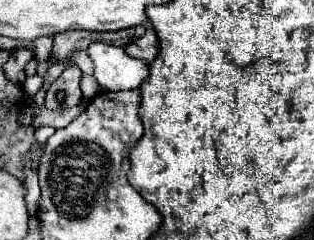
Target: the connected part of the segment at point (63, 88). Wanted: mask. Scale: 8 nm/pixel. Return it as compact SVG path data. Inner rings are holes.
M66 67L62 75L50 85L46 93L46 107L52 111L64 109L64 107L74 107L80 103L82 93L80 93L80 69L78 67Z

